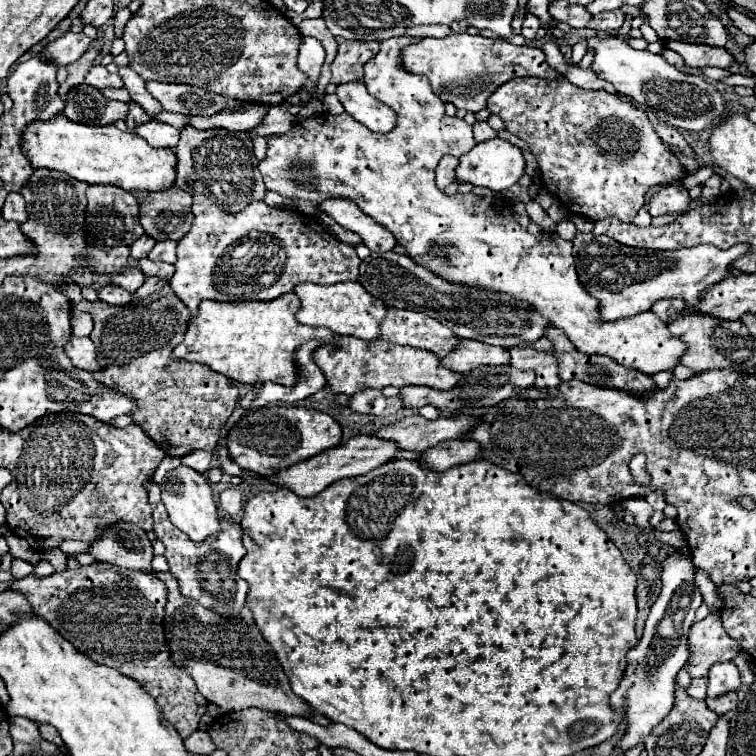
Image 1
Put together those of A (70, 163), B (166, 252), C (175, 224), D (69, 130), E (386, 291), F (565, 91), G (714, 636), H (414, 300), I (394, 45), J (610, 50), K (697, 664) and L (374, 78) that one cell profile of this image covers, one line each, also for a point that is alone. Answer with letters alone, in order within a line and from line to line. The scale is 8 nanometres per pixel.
A D
B
C
E H
F
G K
I L
J

